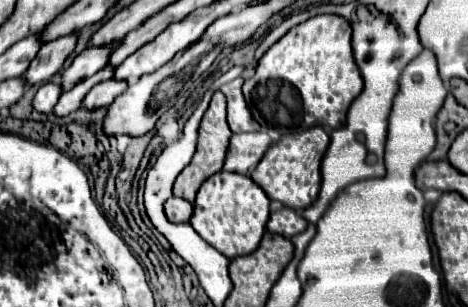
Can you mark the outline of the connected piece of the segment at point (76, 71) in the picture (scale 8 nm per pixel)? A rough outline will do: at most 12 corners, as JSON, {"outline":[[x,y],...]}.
{"outline":[[118,42],[88,48],[62,72],[62,92],[102,70]]}

